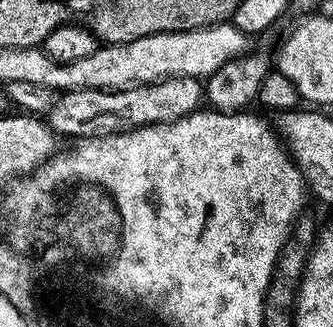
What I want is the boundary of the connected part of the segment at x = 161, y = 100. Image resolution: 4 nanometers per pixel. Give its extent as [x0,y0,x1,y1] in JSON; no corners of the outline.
[48,77,205,137]

